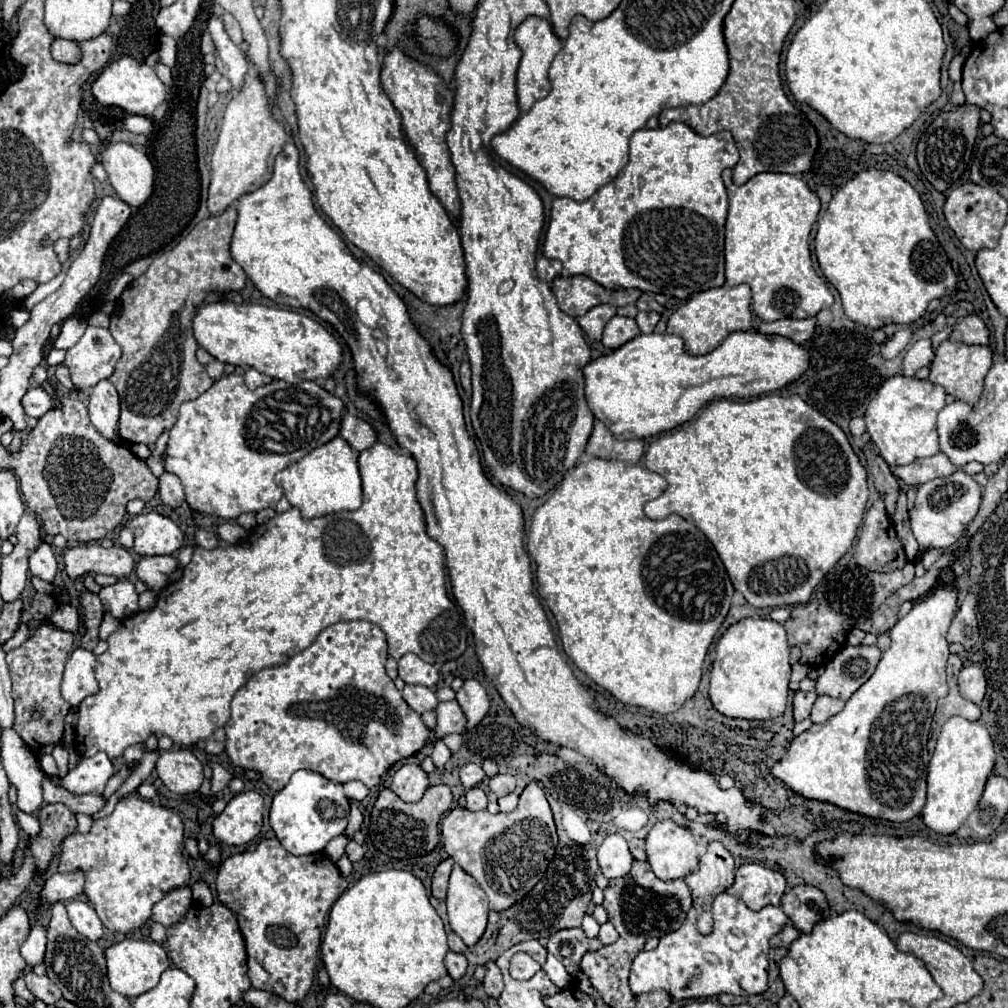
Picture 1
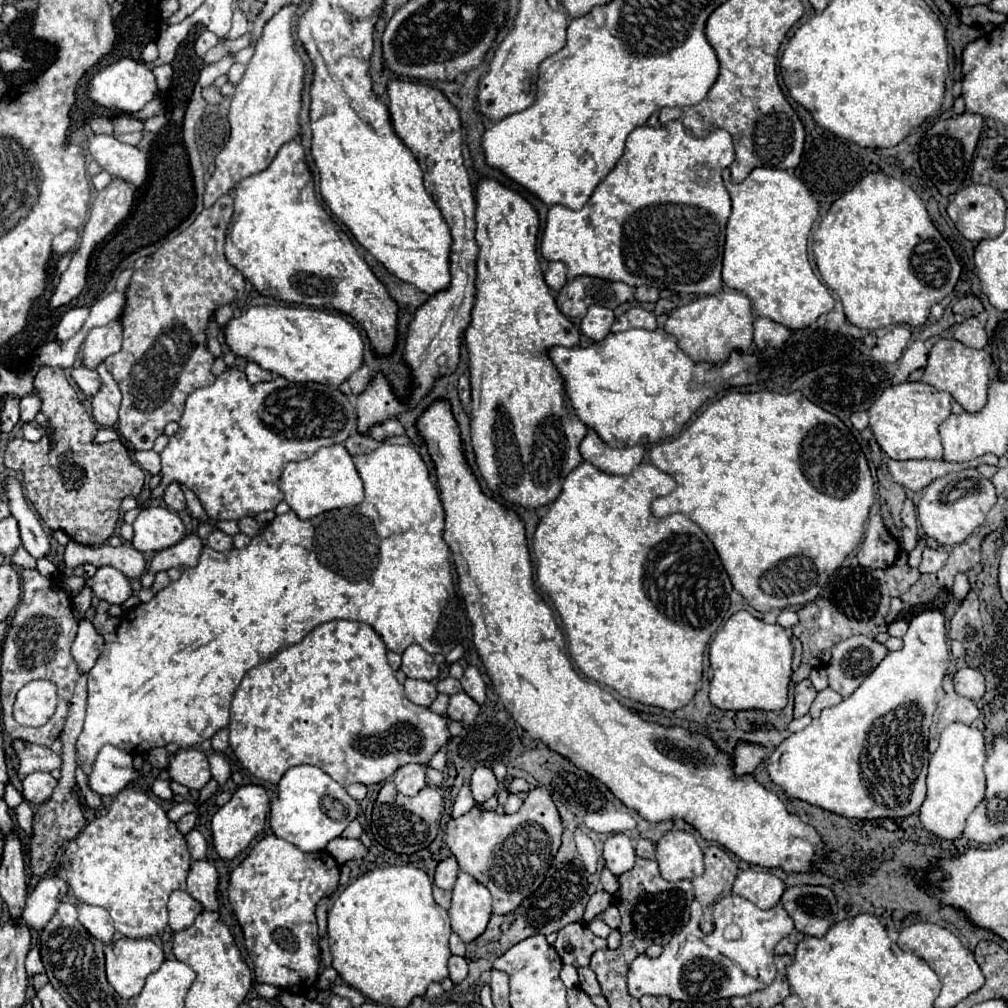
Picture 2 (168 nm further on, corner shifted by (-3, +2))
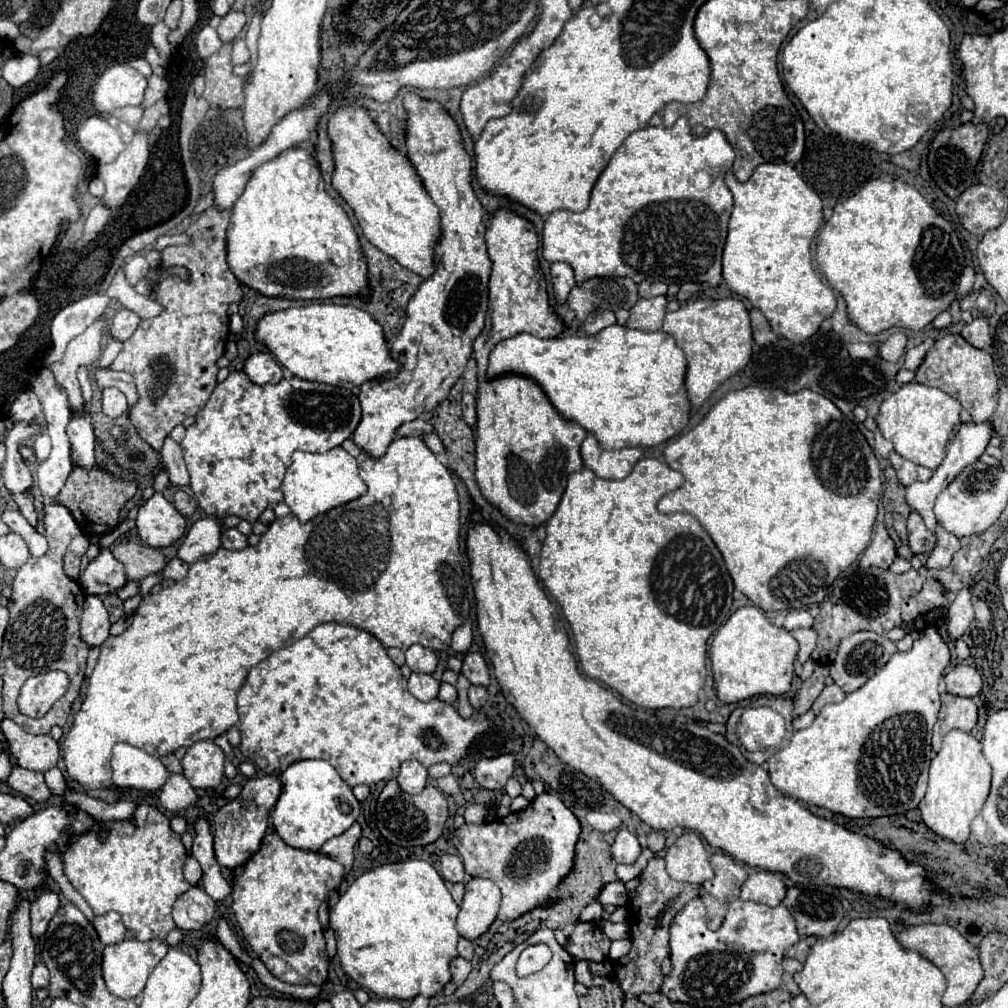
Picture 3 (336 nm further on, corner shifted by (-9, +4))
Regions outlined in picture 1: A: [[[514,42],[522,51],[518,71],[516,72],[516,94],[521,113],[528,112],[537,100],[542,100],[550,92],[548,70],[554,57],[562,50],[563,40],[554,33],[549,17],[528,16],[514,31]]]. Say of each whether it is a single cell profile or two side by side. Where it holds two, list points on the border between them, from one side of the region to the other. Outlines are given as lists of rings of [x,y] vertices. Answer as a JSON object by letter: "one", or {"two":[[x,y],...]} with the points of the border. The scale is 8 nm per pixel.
{"A":"one"}

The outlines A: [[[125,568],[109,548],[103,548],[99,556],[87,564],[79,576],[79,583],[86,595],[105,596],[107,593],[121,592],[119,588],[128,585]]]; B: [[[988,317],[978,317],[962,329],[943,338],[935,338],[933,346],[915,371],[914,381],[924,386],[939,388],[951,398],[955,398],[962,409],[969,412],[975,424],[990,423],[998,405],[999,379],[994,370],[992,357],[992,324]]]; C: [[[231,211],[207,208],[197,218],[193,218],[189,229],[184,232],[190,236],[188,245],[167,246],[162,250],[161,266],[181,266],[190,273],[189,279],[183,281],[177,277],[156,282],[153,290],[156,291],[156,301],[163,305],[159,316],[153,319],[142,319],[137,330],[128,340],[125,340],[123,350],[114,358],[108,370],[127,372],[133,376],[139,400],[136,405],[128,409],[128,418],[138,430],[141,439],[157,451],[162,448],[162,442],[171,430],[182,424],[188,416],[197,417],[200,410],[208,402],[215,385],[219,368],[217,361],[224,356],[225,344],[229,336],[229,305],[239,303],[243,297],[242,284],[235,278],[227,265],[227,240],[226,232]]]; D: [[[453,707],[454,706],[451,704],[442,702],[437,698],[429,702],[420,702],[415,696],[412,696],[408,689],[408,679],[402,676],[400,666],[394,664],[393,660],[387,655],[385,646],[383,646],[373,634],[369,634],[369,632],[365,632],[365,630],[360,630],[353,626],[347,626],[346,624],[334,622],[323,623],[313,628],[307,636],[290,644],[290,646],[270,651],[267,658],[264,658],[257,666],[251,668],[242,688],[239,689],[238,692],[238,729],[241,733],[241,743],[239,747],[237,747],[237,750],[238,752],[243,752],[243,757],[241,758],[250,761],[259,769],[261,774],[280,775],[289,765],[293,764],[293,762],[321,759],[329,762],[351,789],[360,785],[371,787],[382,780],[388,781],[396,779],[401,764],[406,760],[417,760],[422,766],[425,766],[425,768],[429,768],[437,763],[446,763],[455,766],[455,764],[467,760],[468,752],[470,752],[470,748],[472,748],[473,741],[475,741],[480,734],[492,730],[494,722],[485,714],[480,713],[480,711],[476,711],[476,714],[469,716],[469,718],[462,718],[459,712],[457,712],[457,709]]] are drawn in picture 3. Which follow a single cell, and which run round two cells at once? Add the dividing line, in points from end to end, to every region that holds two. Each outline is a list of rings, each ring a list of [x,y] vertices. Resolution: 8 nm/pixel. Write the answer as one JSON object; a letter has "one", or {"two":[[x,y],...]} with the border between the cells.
{"A":"one","B":{"two":[[958,331],[972,345],[990,350]]},"C":"one","D":"one"}

